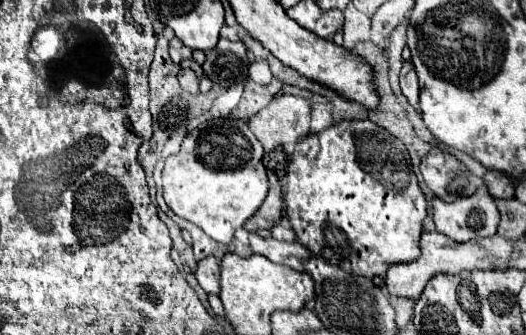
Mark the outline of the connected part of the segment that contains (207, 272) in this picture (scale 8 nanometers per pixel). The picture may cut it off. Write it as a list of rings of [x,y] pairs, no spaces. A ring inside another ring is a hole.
[[[208,256],[208,258],[198,262],[196,280],[208,294],[218,294],[220,292],[220,286],[218,286],[218,260],[214,256]]]

